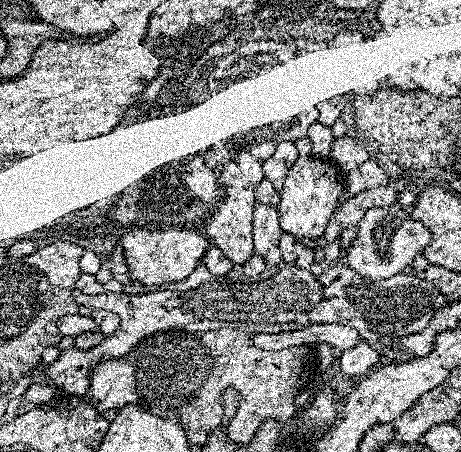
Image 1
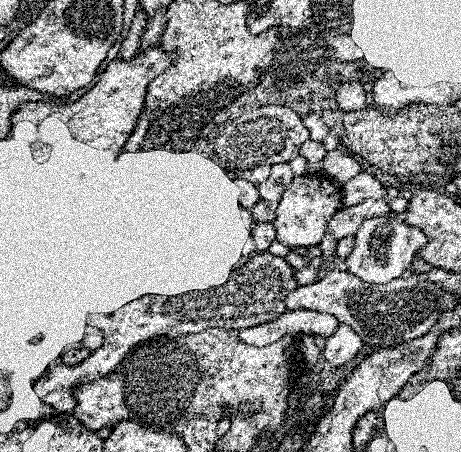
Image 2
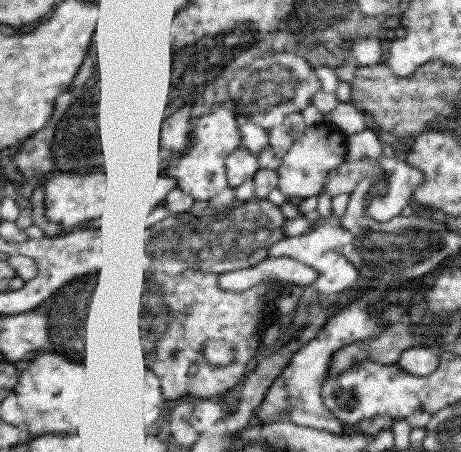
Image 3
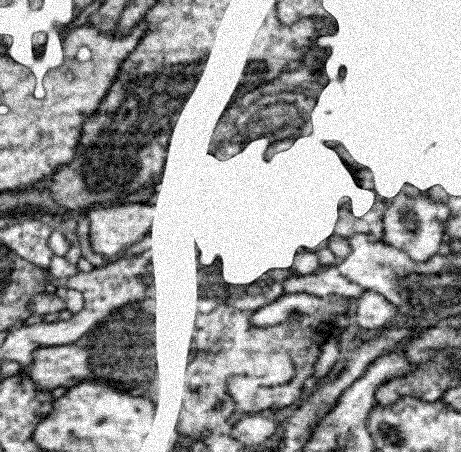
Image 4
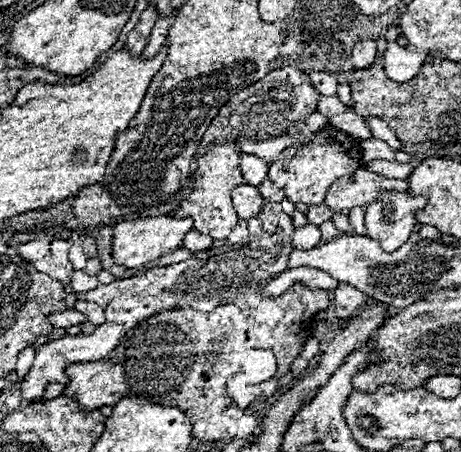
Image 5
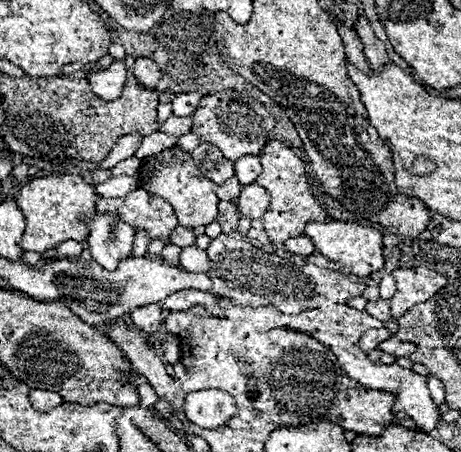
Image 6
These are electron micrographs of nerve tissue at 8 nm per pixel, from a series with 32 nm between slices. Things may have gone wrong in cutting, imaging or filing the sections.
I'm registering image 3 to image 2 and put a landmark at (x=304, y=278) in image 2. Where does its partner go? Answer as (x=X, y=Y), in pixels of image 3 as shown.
(x=296, y=229)

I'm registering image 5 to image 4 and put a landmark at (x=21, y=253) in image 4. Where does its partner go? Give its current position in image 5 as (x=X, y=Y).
(x=39, y=267)

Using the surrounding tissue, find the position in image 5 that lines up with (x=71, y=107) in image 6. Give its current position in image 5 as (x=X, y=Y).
(x=436, y=91)

